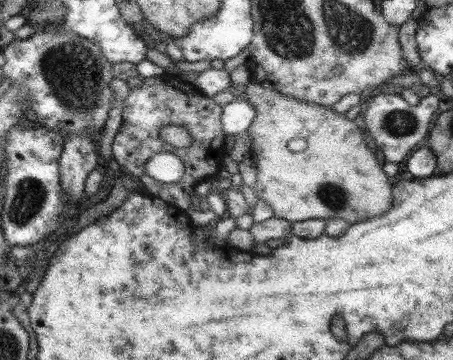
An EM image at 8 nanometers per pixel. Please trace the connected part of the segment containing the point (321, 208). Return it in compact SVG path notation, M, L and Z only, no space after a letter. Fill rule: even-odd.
M256 81L245 84L240 97L248 100L255 111L255 116L246 130L249 138L253 140L249 152L255 159L254 194L267 203L273 217L286 220L294 227L302 220L309 219L341 219L352 225L379 216L391 208L394 201L392 185L381 170L381 166L377 164L377 158L363 142L363 130L355 126L356 122L345 118L345 114L331 111L329 107L261 88L260 82ZM293 138L303 138L307 147L301 152L289 151L287 143Z

